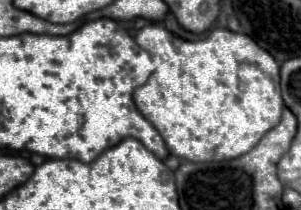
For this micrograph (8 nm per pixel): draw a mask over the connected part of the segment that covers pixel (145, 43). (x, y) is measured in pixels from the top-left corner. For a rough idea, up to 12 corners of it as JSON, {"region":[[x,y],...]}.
{"region":[[150,23],[134,91],[170,155],[228,161],[280,123],[280,65],[244,33]]}

